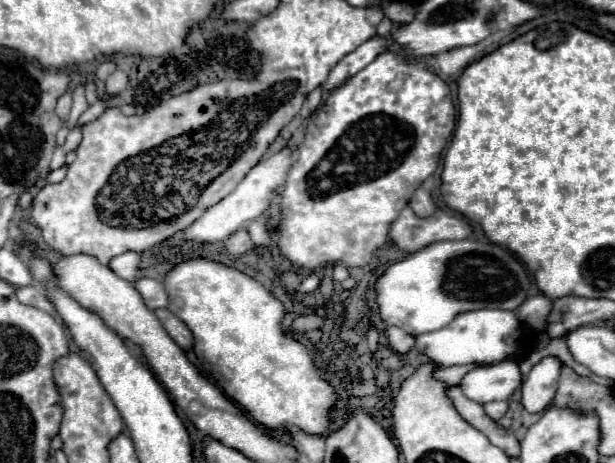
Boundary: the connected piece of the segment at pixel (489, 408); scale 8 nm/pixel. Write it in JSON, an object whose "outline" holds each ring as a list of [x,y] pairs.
{"outline":[[[502,400],[502,402],[488,402],[484,404],[484,412],[492,418],[492,420],[500,420],[504,416],[504,412],[508,410],[508,402]]]}

